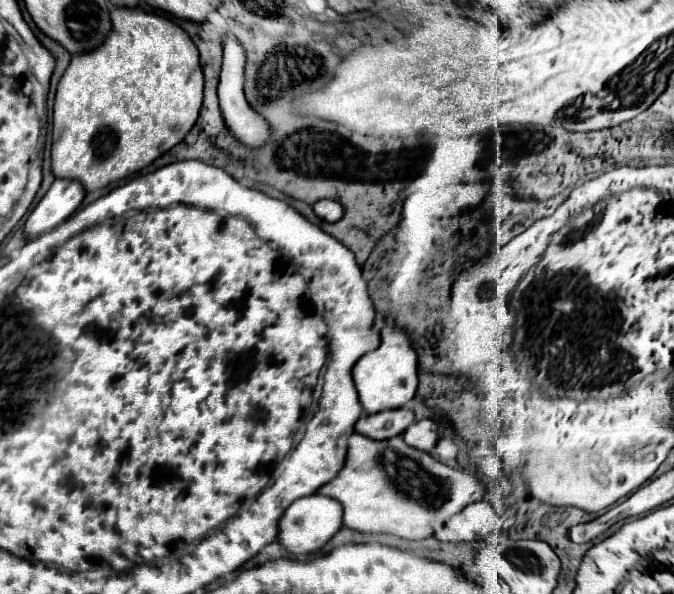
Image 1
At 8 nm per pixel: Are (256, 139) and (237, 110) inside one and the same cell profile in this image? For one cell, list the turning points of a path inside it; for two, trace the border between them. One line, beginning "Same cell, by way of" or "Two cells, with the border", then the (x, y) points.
Same cell, by way of (240, 127)

